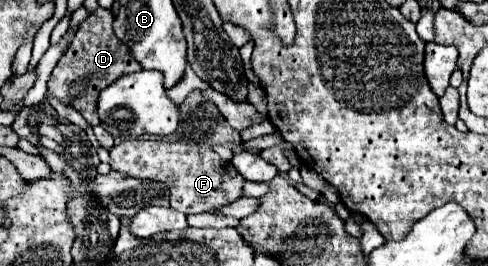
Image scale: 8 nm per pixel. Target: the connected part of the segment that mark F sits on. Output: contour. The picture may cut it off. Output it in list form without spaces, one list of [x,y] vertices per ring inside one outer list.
[[[126,139],[110,149],[110,167],[126,177],[162,181],[170,189],[170,205],[184,215],[220,209],[242,197],[244,177],[222,161],[208,145],[170,143],[162,139]]]

